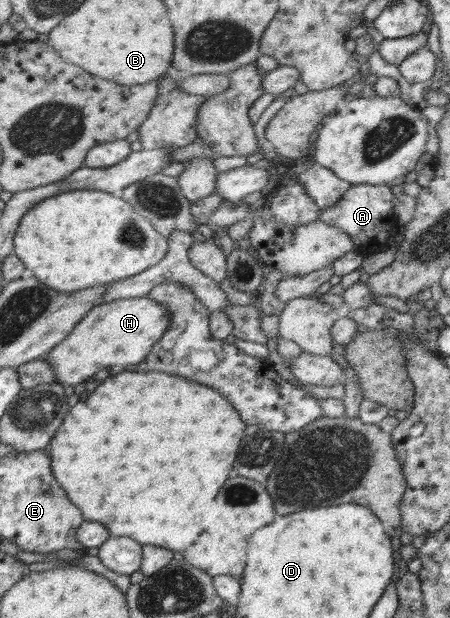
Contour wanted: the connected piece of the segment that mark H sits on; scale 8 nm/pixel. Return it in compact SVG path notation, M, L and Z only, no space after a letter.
M144 297L116 299L96 305L76 328L45 357L56 372L56 383L73 387L113 365L136 365L169 329L172 314L164 305Z

